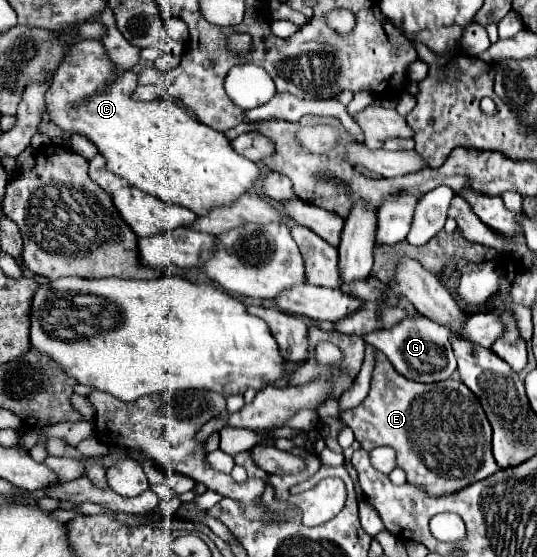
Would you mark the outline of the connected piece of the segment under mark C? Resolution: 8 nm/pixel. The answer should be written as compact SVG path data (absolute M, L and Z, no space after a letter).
M81 40L69 48L65 60L59 64L53 84L45 94L45 112L63 132L81 134L91 140L99 148L99 154L105 158L107 168L113 174L125 178L129 184L151 196L175 206L185 206L199 216L207 214L215 206L233 204L233 200L253 188L253 184L261 178L257 164L239 156L223 132L201 124L177 102L163 98L151 102L135 100L133 94L137 86L137 74L131 70L119 72L117 64L113 64L99 40Z

